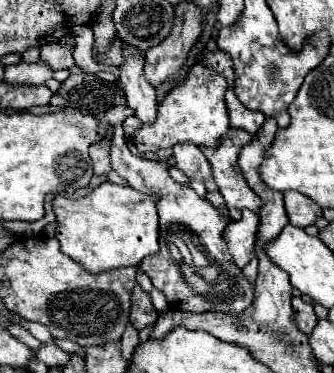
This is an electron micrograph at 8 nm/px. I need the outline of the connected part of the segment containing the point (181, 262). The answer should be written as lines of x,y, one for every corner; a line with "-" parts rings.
114,126
112,140
112,168
128,180
128,184
140,192
160,192
158,216
160,216
160,252
140,262
140,270
148,274
154,288
160,290
172,308
184,312
224,312
238,318
254,300
254,284
244,276
228,250
224,228
230,218
208,200
200,198
192,188
180,186
168,174
166,162
154,162
134,156
124,140
122,126

